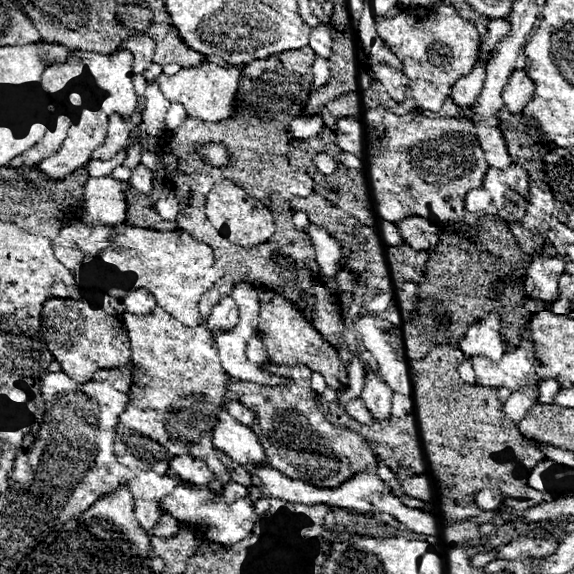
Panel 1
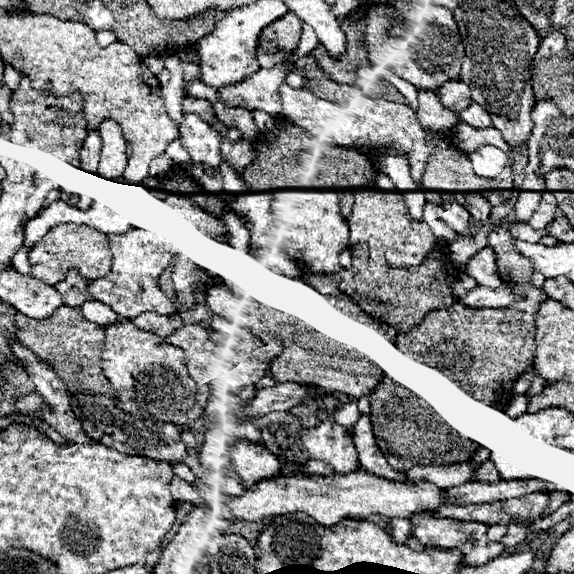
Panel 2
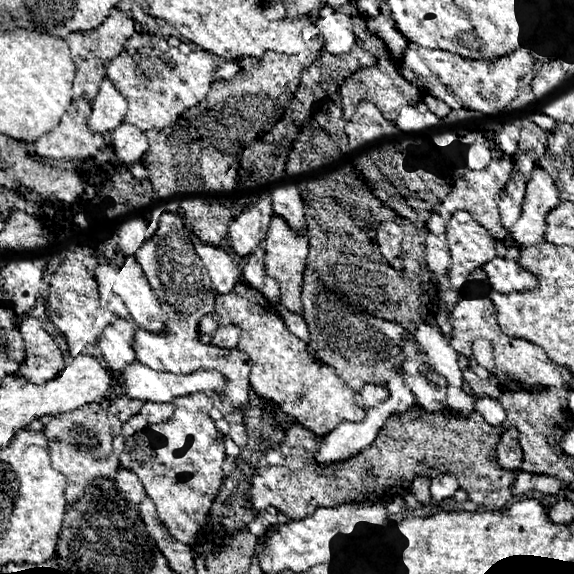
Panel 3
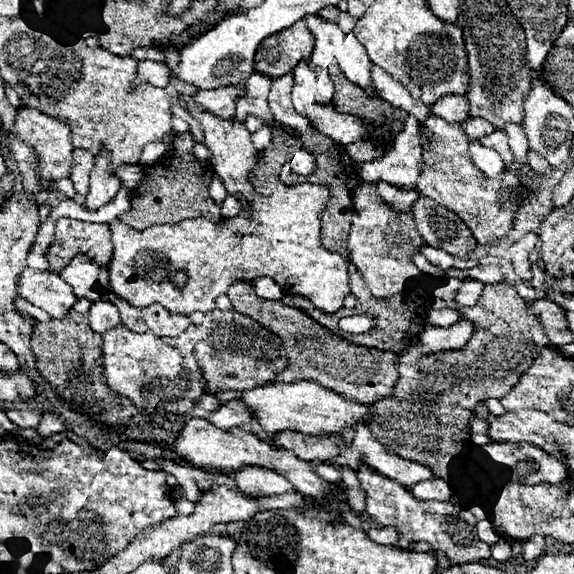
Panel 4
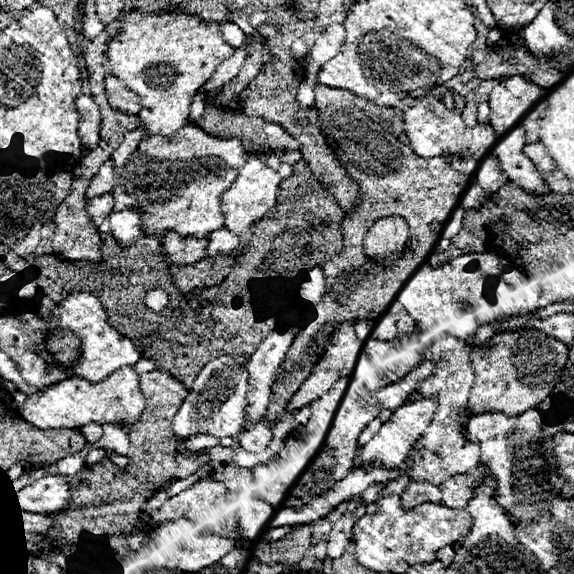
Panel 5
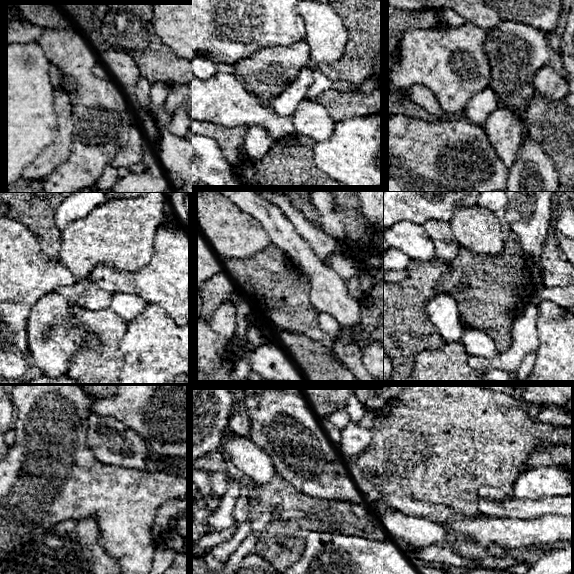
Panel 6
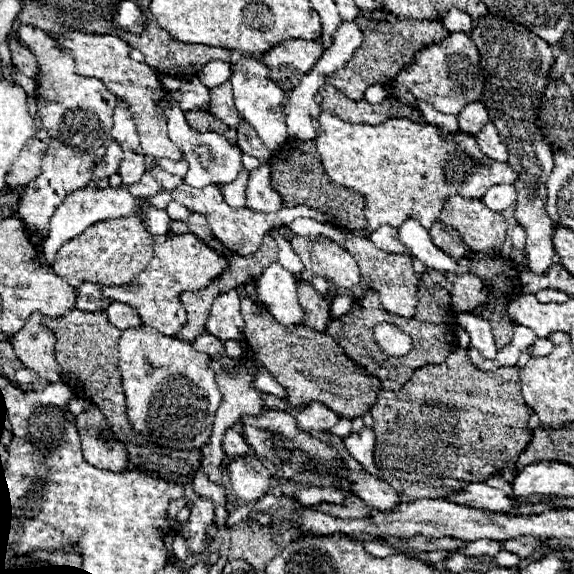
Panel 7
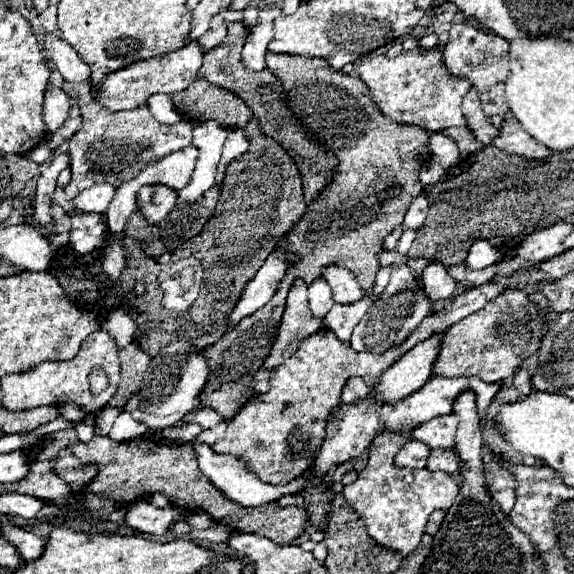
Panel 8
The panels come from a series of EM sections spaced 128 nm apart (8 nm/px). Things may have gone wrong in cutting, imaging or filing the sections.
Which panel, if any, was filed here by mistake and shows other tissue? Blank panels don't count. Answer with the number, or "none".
none

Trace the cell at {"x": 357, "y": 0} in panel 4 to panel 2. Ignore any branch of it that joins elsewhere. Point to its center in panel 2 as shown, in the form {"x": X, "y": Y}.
{"x": 347, "y": 0}

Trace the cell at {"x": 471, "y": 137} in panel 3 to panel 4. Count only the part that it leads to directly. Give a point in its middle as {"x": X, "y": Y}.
{"x": 490, "y": 163}

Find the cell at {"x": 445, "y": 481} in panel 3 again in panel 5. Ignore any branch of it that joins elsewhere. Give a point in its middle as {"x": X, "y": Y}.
{"x": 191, "y": 553}

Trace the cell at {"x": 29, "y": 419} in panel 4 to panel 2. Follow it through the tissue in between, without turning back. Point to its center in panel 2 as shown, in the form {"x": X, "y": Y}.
{"x": 32, "y": 403}

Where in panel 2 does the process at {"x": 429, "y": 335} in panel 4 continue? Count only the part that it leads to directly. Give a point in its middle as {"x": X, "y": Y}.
{"x": 482, "y": 297}

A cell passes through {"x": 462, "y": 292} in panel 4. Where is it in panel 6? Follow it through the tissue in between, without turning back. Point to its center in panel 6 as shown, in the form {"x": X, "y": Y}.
{"x": 477, "y": 342}

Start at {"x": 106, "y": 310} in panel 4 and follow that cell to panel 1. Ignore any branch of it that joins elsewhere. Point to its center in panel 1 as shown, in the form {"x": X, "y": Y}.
{"x": 140, "y": 302}

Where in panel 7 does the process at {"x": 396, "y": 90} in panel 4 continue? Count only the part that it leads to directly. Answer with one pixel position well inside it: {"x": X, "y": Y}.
{"x": 374, "y": 94}

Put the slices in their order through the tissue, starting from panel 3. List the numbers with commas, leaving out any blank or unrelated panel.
3, 8, 5, 1, 6, 7, 2, 4

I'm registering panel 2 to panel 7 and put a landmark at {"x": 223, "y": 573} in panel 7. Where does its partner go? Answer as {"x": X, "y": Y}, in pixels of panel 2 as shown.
{"x": 222, "y": 544}

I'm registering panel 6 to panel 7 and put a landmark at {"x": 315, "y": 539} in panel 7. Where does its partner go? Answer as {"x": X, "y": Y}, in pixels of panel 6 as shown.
{"x": 324, "y": 540}

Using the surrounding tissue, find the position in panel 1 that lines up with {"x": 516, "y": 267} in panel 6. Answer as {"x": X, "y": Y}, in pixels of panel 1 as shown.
{"x": 503, "y": 267}

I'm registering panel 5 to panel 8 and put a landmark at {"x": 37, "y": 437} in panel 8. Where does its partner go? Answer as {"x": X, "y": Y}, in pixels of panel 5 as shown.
{"x": 72, "y": 460}

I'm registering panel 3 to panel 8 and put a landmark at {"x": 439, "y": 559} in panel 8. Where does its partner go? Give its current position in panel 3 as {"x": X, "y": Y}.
{"x": 136, "y": 525}

